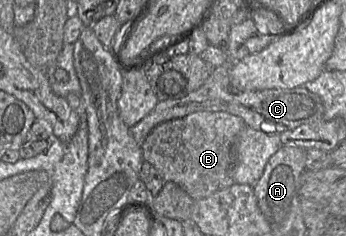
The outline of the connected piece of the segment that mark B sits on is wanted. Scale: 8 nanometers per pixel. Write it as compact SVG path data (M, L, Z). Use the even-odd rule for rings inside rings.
M219 111L194 112L185 117L162 122L155 126L141 145L144 161L153 165L165 181L182 187L196 201L230 187L234 182L234 143L247 125L242 118Z

